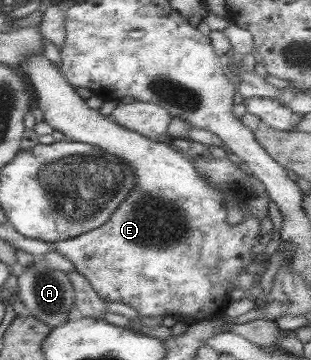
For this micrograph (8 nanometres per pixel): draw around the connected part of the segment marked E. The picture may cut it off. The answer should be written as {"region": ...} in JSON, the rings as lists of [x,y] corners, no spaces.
{"region":[[[43,55],[28,56],[17,71],[24,76],[31,90],[34,106],[43,113],[42,121],[49,124],[52,130],[61,132],[70,142],[97,146],[99,150],[125,162],[133,172],[133,189],[119,203],[109,220],[84,234],[50,243],[54,251],[69,260],[105,302],[127,304],[143,317],[173,315],[177,319],[187,316],[190,318],[188,321],[178,322],[189,324],[209,319],[213,314],[223,314],[225,306],[229,304],[230,292],[235,290],[232,281],[237,274],[244,272],[253,259],[254,254],[249,249],[261,237],[257,236],[260,222],[245,217],[239,224],[227,225],[223,195],[209,187],[209,183],[195,171],[189,158],[185,158],[176,148],[125,130],[97,110],[89,109],[57,67]]]}

